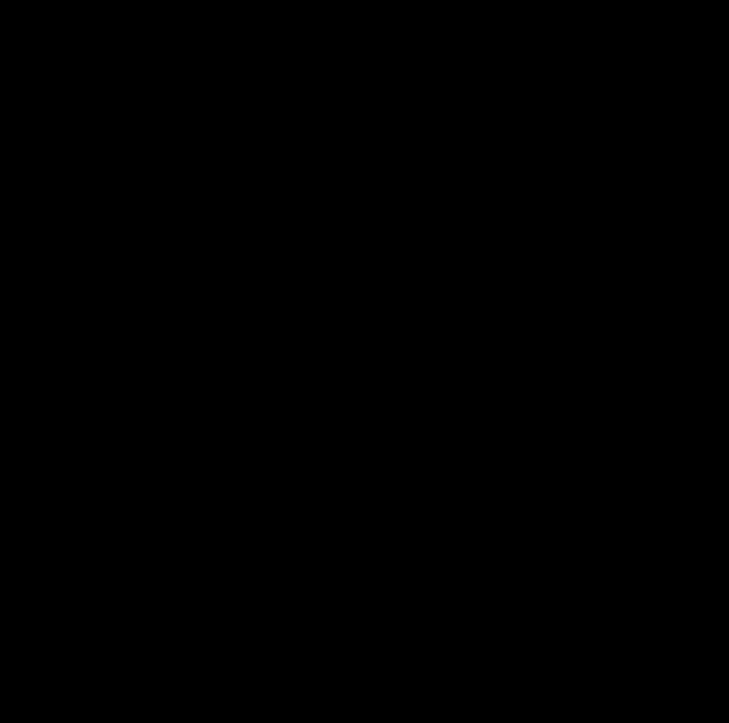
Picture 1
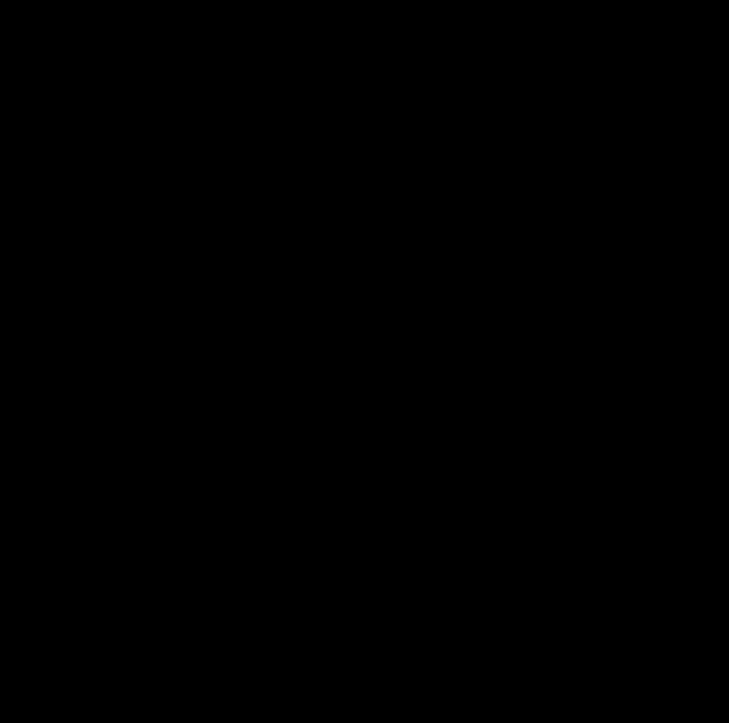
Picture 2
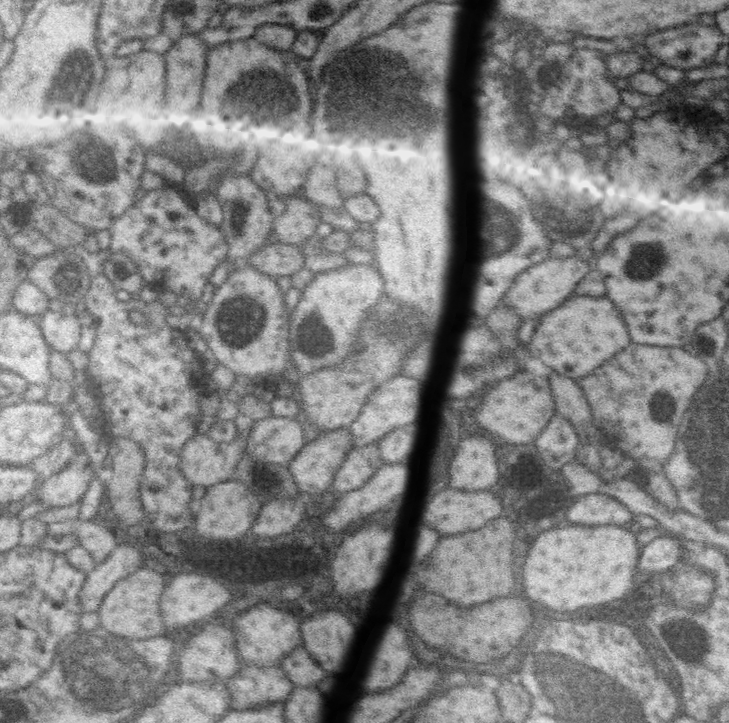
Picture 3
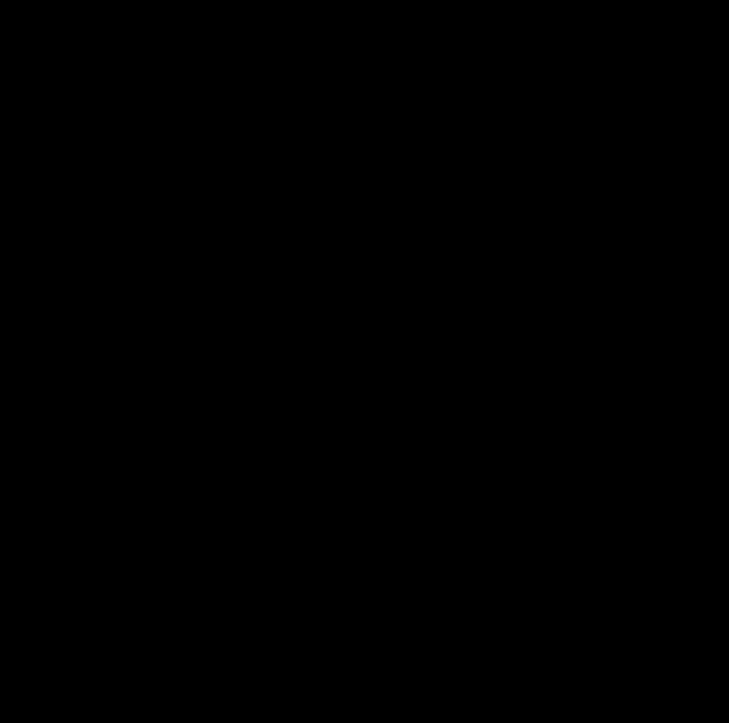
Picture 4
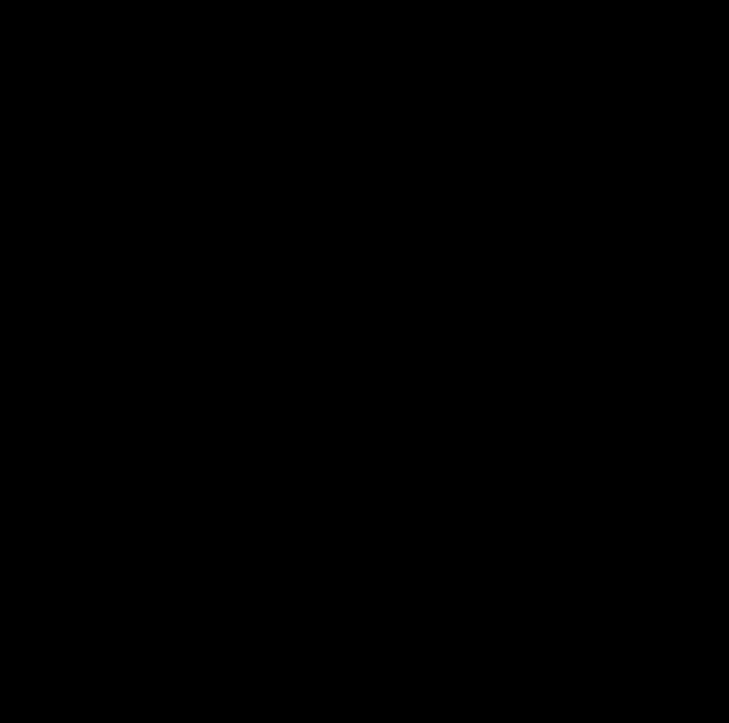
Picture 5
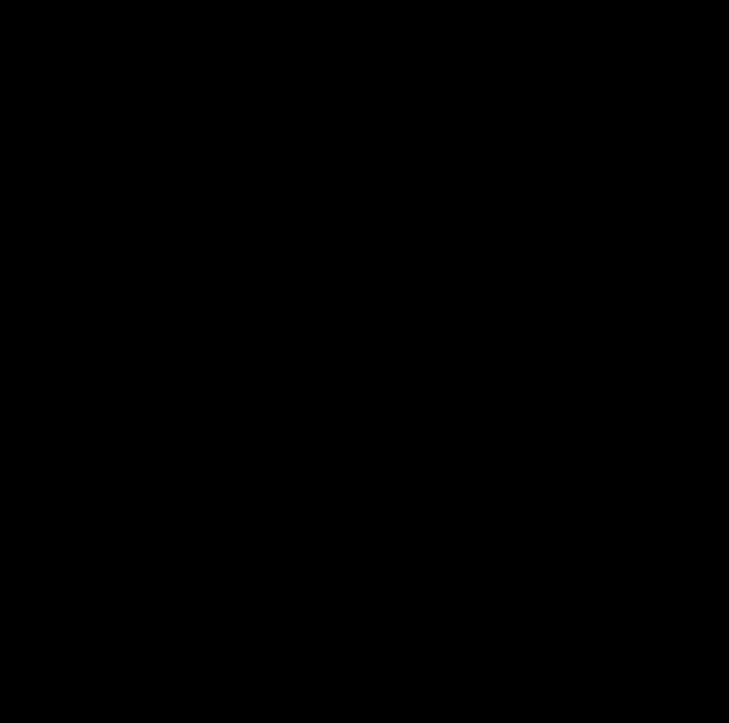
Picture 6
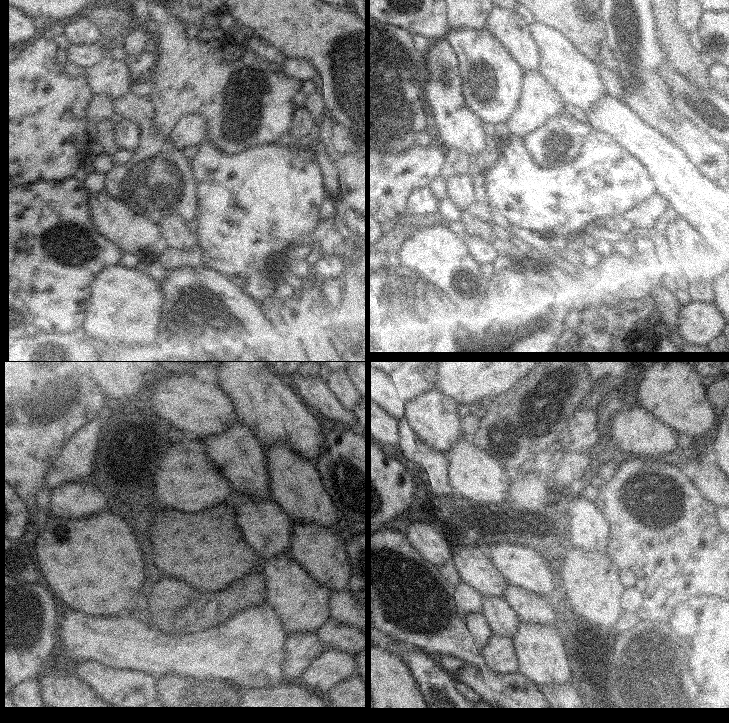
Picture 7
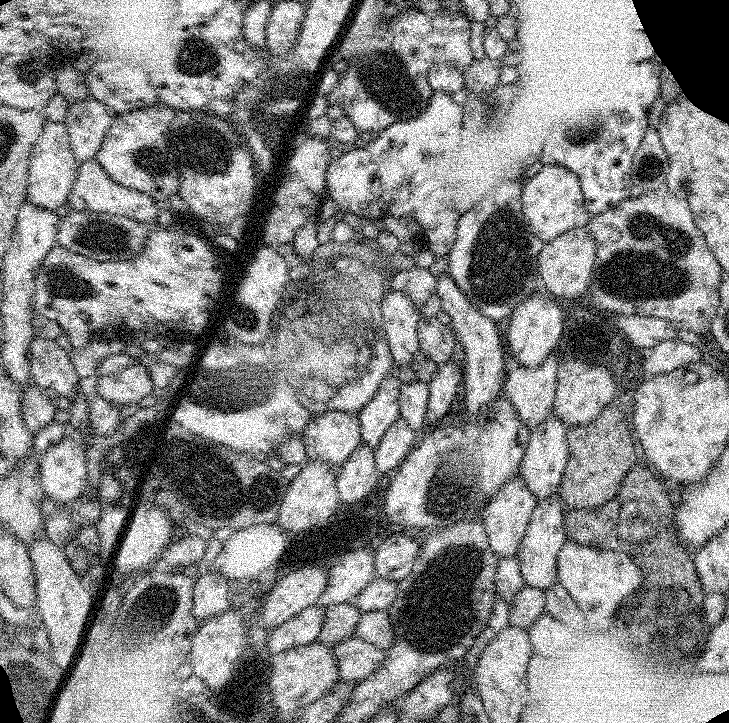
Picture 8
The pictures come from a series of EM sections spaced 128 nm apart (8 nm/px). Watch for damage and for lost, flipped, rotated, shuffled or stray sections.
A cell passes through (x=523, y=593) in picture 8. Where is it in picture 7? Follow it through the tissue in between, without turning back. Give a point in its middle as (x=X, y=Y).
(x=333, y=636)

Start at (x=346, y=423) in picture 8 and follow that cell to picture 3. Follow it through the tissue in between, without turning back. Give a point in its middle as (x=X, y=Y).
(x=275, y=442)

